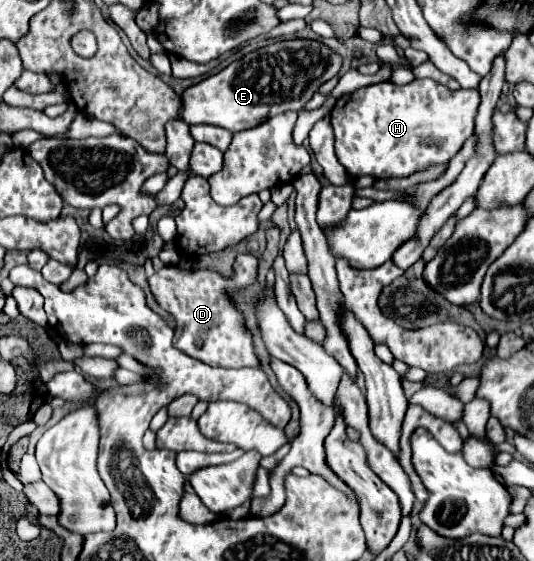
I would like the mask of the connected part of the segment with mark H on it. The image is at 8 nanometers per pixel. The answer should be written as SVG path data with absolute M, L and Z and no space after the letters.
M414 79L408 85L376 83L342 95L330 119L336 137L336 157L350 179L370 175L374 179L410 177L438 163L448 163L474 133L474 117L480 105L476 89L450 91L432 79Z

